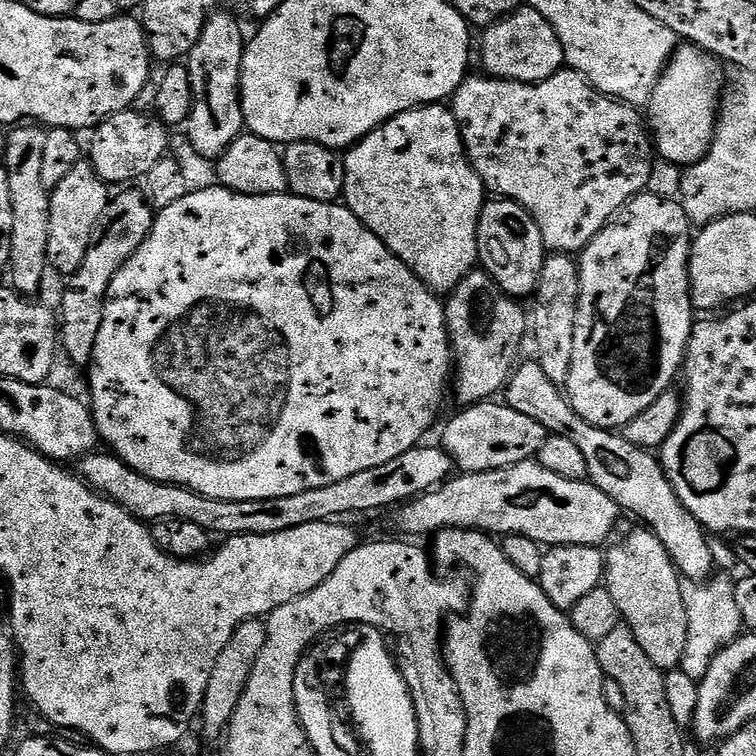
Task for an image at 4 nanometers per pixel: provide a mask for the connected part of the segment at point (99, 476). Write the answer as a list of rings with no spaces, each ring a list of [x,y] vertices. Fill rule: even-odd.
[[[424,447],[406,450],[406,454],[398,454],[398,458],[393,458],[391,462],[382,462],[382,466],[374,466],[374,470],[362,470],[362,474],[350,474],[350,478],[342,478],[342,482],[334,482],[331,486],[318,486],[318,490],[306,490],[302,494],[269,500],[219,500],[177,484],[154,482],[138,474],[138,470],[108,450],[97,450],[85,456],[79,461],[78,472],[88,487],[122,506],[122,510],[129,512],[138,521],[181,520],[198,526],[213,537],[227,538],[250,534],[282,534],[282,530],[294,530],[294,526],[307,526],[310,522],[323,520],[336,522],[355,512],[391,509],[415,500],[439,488],[454,472],[452,459],[443,447]]]

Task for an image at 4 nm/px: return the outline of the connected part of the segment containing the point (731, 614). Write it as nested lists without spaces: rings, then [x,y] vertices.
[[[716,574],[702,581],[685,579],[682,583],[682,602],[686,605],[688,634],[679,671],[690,674],[694,681],[699,682],[706,670],[710,670],[710,662],[714,662],[724,645],[731,644],[745,631],[738,601],[734,599],[735,589],[735,583],[724,574]]]

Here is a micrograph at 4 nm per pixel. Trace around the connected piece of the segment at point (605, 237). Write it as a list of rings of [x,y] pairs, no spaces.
[[[645,191],[628,203],[623,210],[617,212],[612,223],[604,229],[579,253],[578,265],[580,273],[580,297],[577,306],[577,321],[574,322],[574,356],[570,365],[570,374],[566,385],[566,395],[573,410],[594,427],[609,430],[622,430],[650,402],[654,402],[660,395],[673,387],[672,379],[679,377],[684,365],[684,355],[690,342],[690,334],[694,323],[694,309],[692,307],[692,280],[688,276],[688,260],[692,257],[692,241],[694,228],[690,223],[690,212],[680,205],[679,199],[658,198],[653,192]]]

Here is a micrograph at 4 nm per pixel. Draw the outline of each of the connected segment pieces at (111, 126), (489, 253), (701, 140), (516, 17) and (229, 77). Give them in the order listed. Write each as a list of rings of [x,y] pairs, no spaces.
[[[135,110],[119,112],[97,124],[92,136],[90,162],[98,178],[109,186],[128,186],[131,180],[143,181],[148,172],[166,156],[169,129],[152,114]]]
[[[492,198],[485,203],[478,218],[478,264],[483,271],[492,277],[492,283],[506,296],[513,298],[531,297],[539,285],[539,276],[546,257],[542,230],[538,230],[538,222],[530,218],[530,214],[518,202]]]
[[[681,43],[672,53],[646,105],[646,124],[659,159],[681,166],[695,166],[704,159],[716,133],[718,109],[726,88],[723,70],[721,61],[694,44]]]
[[[521,6],[516,11],[501,16],[495,24],[487,25],[483,32],[484,41],[481,44],[479,41],[478,44],[480,60],[484,63],[483,71],[498,80],[517,80],[523,84],[537,84],[565,67],[562,42],[558,42],[558,34],[554,26],[550,26],[550,22],[546,22],[546,18],[542,18],[542,14],[538,14],[538,10],[530,6]]]
[[[213,11],[204,24],[202,34],[186,57],[186,67],[192,83],[193,102],[189,112],[187,147],[198,150],[202,158],[217,161],[245,131],[240,105],[240,75],[246,47],[246,35],[240,24],[228,12]]]

